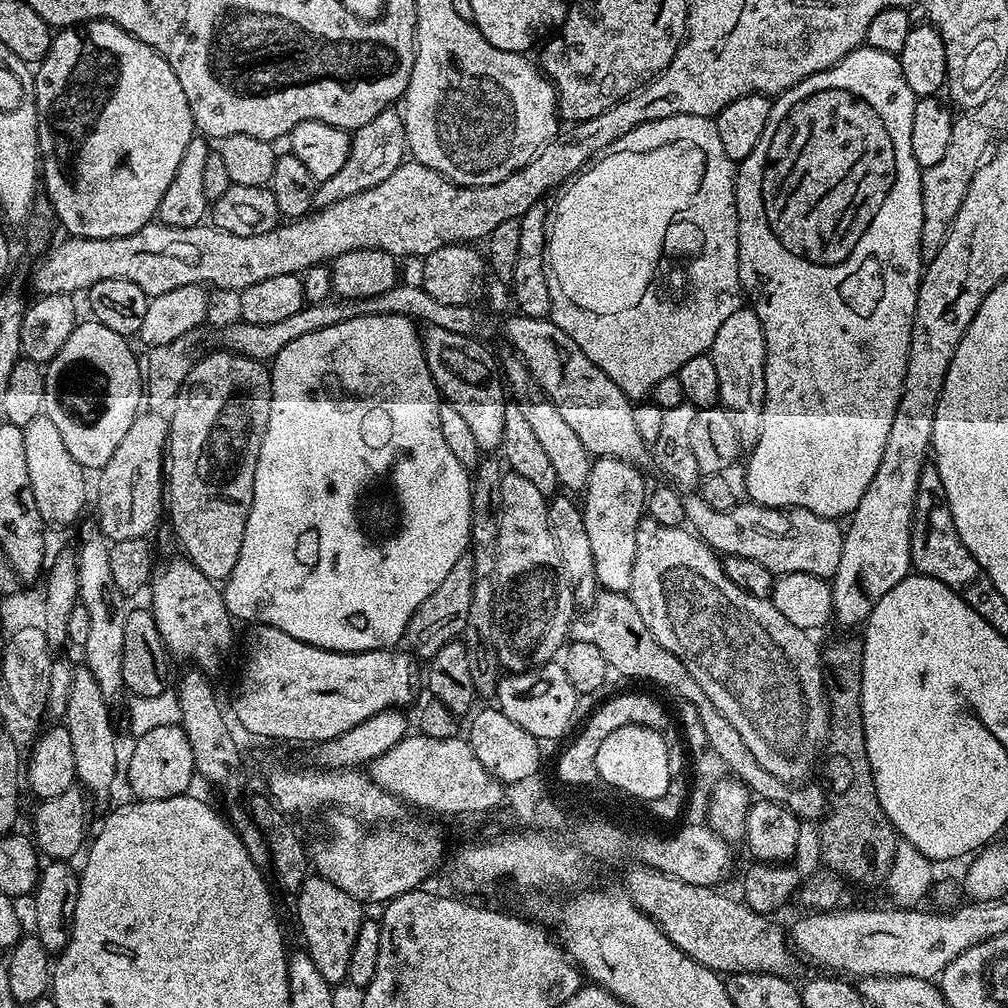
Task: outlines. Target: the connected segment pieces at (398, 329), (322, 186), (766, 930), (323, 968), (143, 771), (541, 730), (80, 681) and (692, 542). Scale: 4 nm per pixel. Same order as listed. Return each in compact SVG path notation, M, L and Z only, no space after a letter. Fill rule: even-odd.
M396 314L350 318L338 322L334 326L326 326L322 330L302 334L302 338L294 338L294 342L290 342L290 346L283 348L276 356L276 359L271 361L272 401L270 402L270 422L260 443L260 453L254 470L254 498L250 506L250 514L246 518L246 530L242 538L242 554L238 554L238 562L222 588L229 614L237 621L252 620L251 622L256 624L269 624L286 634L290 634L290 638L298 638L302 642L313 644L319 648L329 648L332 652L388 650L403 641L404 632L408 629L410 618L422 606L422 602L426 602L426 598L430 598L430 594L434 594L434 590L438 590L438 586L442 586L442 578L446 578L446 574L450 574L454 562L458 562L458 558L469 551L472 535L472 480L470 479L469 469L463 468L458 460L454 458L454 454L450 454L450 450L446 447L446 438L442 438L442 430L440 429L441 401L438 399L438 389L432 380L428 363L424 357L421 329L416 328L419 328L417 321L412 320L409 316L398 316Z
M387 108L379 112L366 126L355 129L351 135L351 150L341 170L319 183L313 203L317 207L324 207L341 201L342 198L356 196L362 190L376 186L390 178L394 170L405 161L407 155L407 140L403 115L394 108Z
M632 866L623 887L640 911L650 910L659 928L694 962L717 974L737 972L769 972L774 976L791 977L797 957L790 947L789 937L775 924L775 919L762 916L739 899L722 896L713 887L687 884L675 876L651 868ZM654 910L672 910L672 918L688 920L657 920ZM793 956L793 957L792 957ZM796 959L796 960L795 960Z
M315 874L309 875L301 883L298 895L300 897L296 900L296 914L300 932L304 935L306 955L314 962L314 966L318 966L318 974L322 974L328 984L339 986L348 980L350 958L358 938L358 930L366 919L366 913L363 912L365 909L361 901L346 894L346 890L338 890L334 882L323 880Z
M181 725L157 726L149 733L135 737L132 757L128 760L128 784L137 800L161 800L185 795L197 775L194 750L185 739Z
M559 662L541 664L535 672L536 677L525 692L522 681L501 679L494 693L495 699L500 699L498 707L506 714L506 718L510 718L510 722L518 722L518 726L522 726L522 730L526 730L526 734L530 734L536 740L563 741L573 731L572 719L576 716L578 694L574 686L570 686L570 678L566 678L566 670L562 670Z
M77 667L72 674L70 698L62 724L70 734L70 746L74 746L77 781L96 796L106 795L112 788L112 779L116 776L116 736L112 730L108 704L109 699L102 694L102 690L98 690L98 682L94 682L94 674L90 674L86 667Z
M651 518L641 519L636 530L636 561L632 567L630 595L634 606L638 606L638 614L642 614L642 622L646 622L650 634L654 634L659 644L666 650L670 650L670 654L678 657L682 666L686 666L686 670L690 670L694 682L698 682L698 686L706 690L706 698L710 698L710 702L714 702L714 706L730 722L730 726L734 726L734 730L742 734L742 742L746 742L750 754L754 754L756 761L774 778L783 780L789 786L807 781L804 779L811 774L815 764L817 767L818 757L828 738L826 672L822 667L822 648L820 652L819 646L811 640L813 637L807 631L794 626L794 623L790 622L785 615L780 614L771 599L760 600L754 594L746 594L746 590L734 586L734 582L730 582L730 578L724 573L721 557L713 552L699 536L688 530L662 526Z

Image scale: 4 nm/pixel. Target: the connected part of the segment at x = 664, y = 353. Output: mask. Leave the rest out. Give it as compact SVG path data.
M675 116L674 118L662 118L654 122L646 122L634 130L630 130L630 134L626 134L622 139L614 141L607 150L600 153L595 160L591 161L591 163L589 163L587 167L585 167L583 171L581 171L579 175L559 193L561 196L560 201L556 204L556 213L551 213L550 216L550 235L546 253L548 289L550 290L550 302L552 303L550 319L552 319L554 323L559 326L560 329L580 347L580 349L582 349L586 354L586 358L590 358L590 362L594 362L599 366L629 398L647 397L652 389L656 387L656 384L662 382L662 378L676 375L682 366L686 366L686 362L690 362L690 358L705 355L705 353L711 349L712 343L714 342L714 334L718 334L718 326L722 326L722 322L726 322L726 318L730 318L730 314L734 314L734 310L741 307L742 285L740 283L740 271L738 270L738 222L740 219L736 213L737 171L737 165L726 154L726 149L722 147L722 138L718 138L715 119L707 116Z

